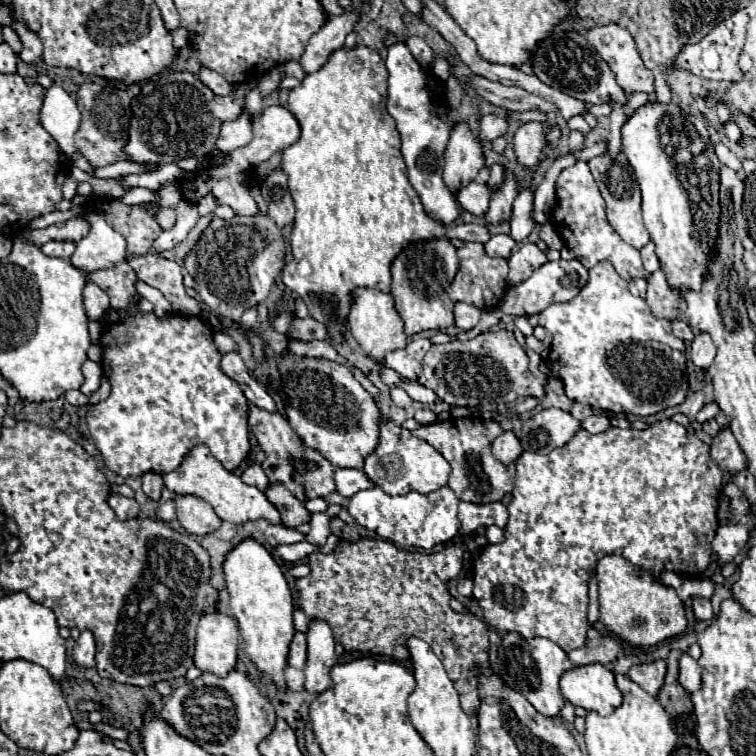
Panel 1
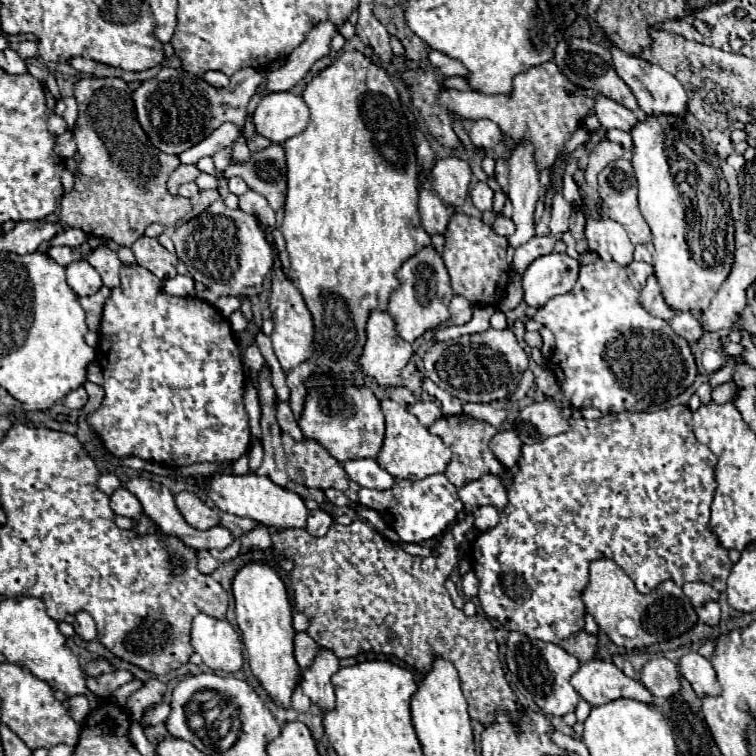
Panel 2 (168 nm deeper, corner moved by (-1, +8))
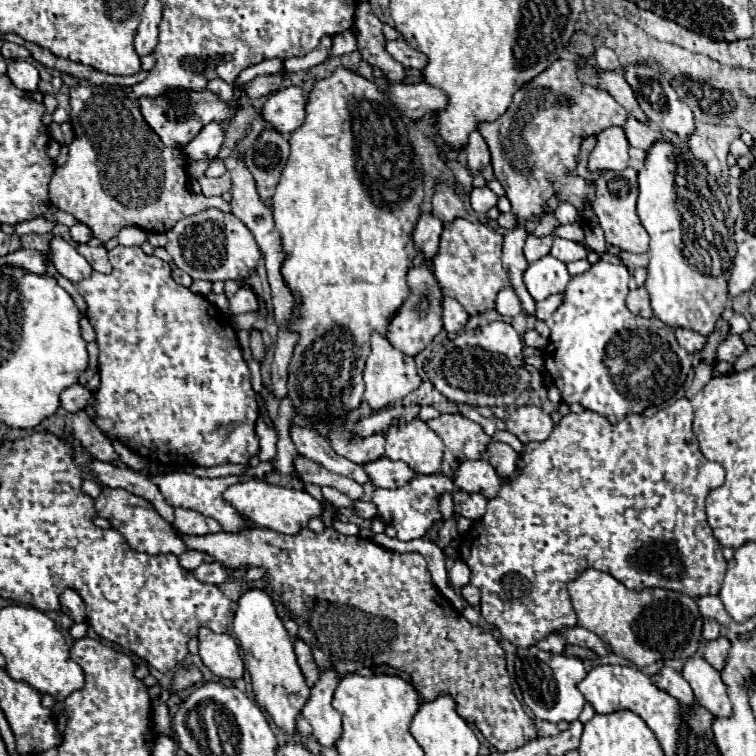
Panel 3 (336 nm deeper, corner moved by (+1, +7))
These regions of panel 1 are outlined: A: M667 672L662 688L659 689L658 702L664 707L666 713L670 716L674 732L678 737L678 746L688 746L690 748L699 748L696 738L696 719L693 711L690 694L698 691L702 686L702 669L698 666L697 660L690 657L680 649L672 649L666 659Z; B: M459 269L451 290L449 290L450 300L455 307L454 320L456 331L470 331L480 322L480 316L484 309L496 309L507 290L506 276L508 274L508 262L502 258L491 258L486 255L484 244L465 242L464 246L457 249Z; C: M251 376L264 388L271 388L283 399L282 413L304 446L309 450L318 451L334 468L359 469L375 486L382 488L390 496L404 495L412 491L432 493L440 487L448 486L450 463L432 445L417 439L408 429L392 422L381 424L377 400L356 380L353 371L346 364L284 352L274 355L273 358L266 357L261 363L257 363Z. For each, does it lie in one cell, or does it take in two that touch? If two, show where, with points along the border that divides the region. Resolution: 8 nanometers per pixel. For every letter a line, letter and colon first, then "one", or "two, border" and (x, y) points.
A: two, border (683, 654), (678, 660), (677, 679), (691, 693)
B: two, border (454, 303), (463, 301), (474, 304), (482, 310)
C: two, border (381, 424), (378, 428), (377, 444), (363, 460), (361, 469)

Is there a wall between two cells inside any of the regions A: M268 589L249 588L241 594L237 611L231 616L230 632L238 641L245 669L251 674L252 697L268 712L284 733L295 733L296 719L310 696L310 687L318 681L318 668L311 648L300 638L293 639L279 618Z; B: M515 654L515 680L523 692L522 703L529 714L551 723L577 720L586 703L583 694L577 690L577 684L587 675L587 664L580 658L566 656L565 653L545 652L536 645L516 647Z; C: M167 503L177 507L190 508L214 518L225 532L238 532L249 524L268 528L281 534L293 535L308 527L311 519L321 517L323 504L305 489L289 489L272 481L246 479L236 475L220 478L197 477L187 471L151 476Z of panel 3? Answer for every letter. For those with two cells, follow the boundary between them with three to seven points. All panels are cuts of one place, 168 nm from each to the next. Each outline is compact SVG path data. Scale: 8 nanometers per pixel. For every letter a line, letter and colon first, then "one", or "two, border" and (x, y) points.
A: two, border (294, 639), (293, 650), (296, 661), (305, 682), (310, 686)
B: one
C: two, border (241, 478), (237, 483), (231, 485), (222, 494), (222, 497), (249, 523)

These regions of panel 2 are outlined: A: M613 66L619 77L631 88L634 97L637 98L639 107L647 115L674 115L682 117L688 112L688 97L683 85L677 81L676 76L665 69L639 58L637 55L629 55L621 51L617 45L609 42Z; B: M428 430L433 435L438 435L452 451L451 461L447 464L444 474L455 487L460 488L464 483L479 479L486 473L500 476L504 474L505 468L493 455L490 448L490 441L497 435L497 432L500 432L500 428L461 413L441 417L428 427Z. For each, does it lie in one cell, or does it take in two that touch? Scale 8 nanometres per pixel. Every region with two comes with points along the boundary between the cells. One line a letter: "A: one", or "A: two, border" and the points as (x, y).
A: one
B: one

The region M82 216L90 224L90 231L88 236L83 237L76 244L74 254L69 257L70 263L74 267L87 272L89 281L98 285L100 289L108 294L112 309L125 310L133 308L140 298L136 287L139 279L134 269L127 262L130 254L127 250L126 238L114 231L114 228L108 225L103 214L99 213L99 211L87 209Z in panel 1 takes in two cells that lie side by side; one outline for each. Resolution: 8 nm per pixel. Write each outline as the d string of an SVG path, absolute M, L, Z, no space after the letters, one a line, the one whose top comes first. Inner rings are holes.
M87 209L82 216L90 224L90 231L76 244L74 254L69 257L74 267L90 274L111 269L130 258L126 238L108 225L102 213Z
M122 261L111 269L92 271L89 274L89 281L108 294L112 309L133 308L140 298L136 287L139 279L127 261Z

